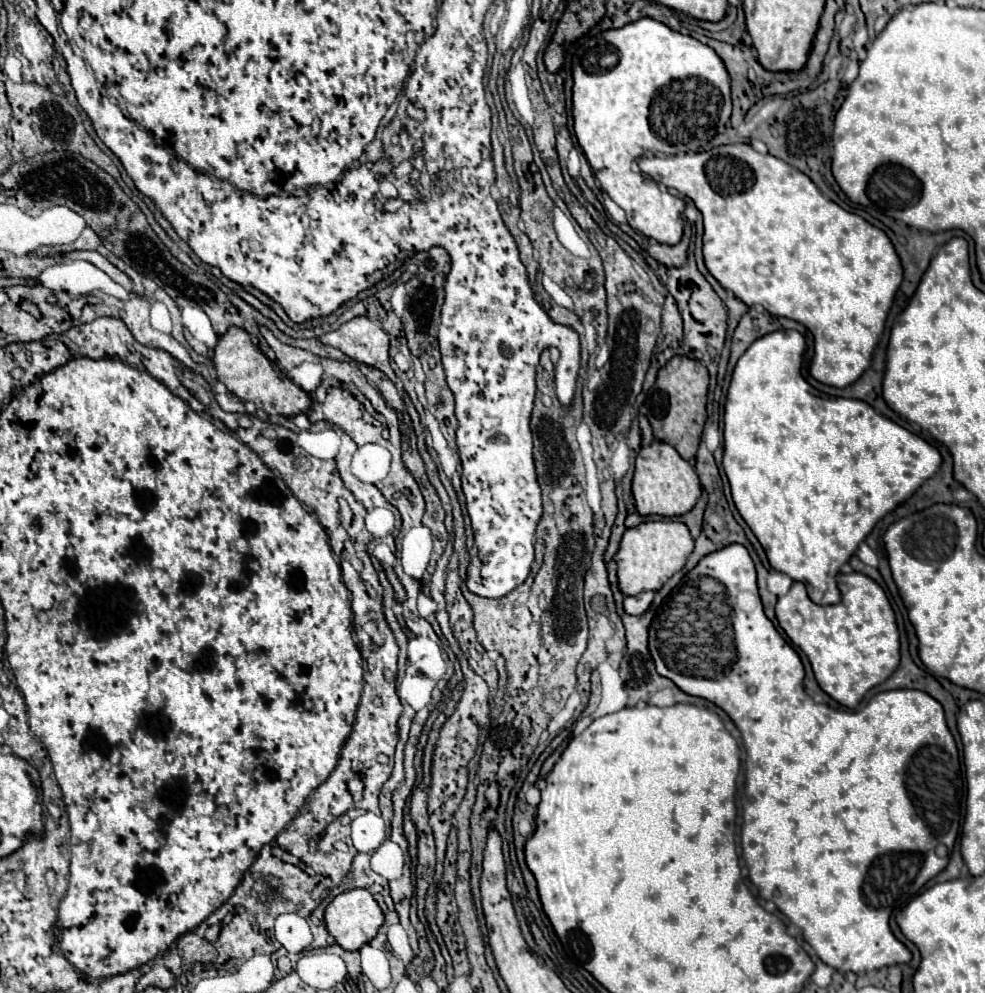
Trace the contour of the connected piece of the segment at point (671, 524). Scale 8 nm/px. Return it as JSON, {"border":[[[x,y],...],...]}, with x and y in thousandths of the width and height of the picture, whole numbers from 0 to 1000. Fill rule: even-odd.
{"border":[[[667,524],[653,526],[645,532],[635,534],[628,554],[624,558],[628,594],[635,600],[645,600],[657,594],[669,594],[685,576],[689,576],[704,554],[704,542],[693,526],[687,524]]]}

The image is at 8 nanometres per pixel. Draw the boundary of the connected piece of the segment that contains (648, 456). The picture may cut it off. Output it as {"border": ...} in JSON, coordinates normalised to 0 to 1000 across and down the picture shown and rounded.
{"border":[[[669,443],[649,453],[645,461],[641,491],[643,491],[645,512],[651,520],[661,520],[661,518],[679,520],[679,522],[693,520],[706,510],[708,502],[712,499],[712,487],[706,477],[706,471],[699,465],[695,465],[683,449]]]}

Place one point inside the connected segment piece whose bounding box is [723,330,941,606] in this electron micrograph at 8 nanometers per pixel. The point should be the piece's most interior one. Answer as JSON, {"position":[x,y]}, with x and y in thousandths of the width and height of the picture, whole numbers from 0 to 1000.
{"position":[823,479]}

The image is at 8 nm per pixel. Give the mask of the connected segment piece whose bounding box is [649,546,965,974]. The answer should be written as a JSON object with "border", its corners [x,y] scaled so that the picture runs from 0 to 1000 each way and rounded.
{"border":[[[736,550],[736,554],[726,554],[724,558],[716,558],[708,570],[695,578],[695,582],[681,594],[681,598],[671,606],[665,616],[665,622],[659,630],[659,659],[665,667],[667,677],[673,683],[685,687],[699,701],[710,701],[740,719],[754,741],[754,751],[758,757],[758,777],[756,777],[756,800],[752,804],[754,812],[754,832],[752,832],[752,854],[754,866],[760,876],[762,888],[771,894],[773,904],[787,908],[787,912],[815,939],[817,949],[827,957],[827,961],[844,975],[852,979],[884,979],[896,973],[915,971],[925,967],[925,959],[907,943],[903,935],[903,922],[907,920],[911,910],[919,910],[931,902],[931,898],[943,888],[949,880],[953,880],[961,872],[961,864],[953,864],[949,860],[949,852],[955,848],[961,854],[968,854],[972,838],[974,838],[974,818],[980,814],[980,794],[974,773],[974,759],[970,745],[959,729],[957,713],[951,705],[935,695],[903,695],[892,697],[879,708],[874,715],[848,715],[840,709],[829,709],[815,695],[815,669],[809,657],[793,642],[783,624],[775,618],[773,606],[764,616],[756,616],[748,608],[748,598],[762,596],[769,598],[769,580],[764,564],[756,550]]]}

